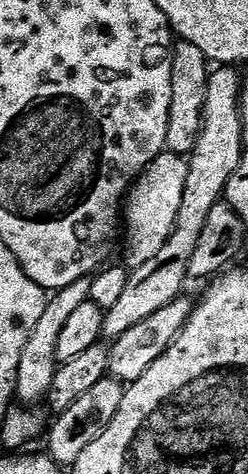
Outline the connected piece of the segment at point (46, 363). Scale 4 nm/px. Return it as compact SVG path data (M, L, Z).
M89 277L79 279L71 283L71 287L63 287L56 290L46 300L45 310L39 323L35 323L35 331L31 331L31 339L27 339L27 347L23 347L23 355L19 358L19 371L17 372L16 400L22 406L33 407L44 402L49 396L49 388L55 379L55 371L58 367L57 348L59 347L59 335L63 332L63 327L67 324L67 319L71 319L71 314L77 308L83 307L83 303L90 300Z

